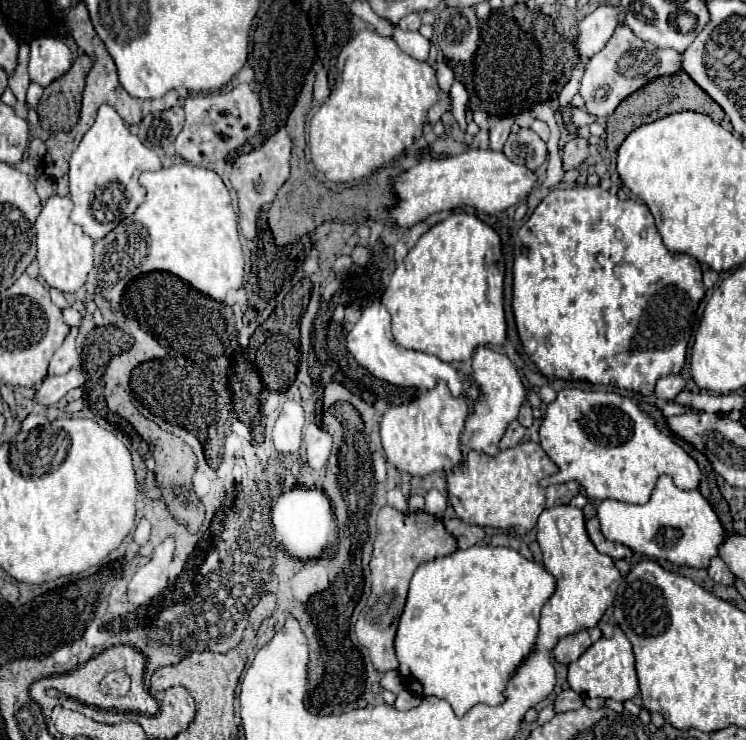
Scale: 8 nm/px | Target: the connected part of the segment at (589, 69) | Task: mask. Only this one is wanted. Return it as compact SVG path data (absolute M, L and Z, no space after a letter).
M619 20L611 40L607 42L607 46L587 62L585 74L581 78L579 94L583 96L585 108L589 110L589 114L603 118L603 116L613 114L613 110L627 96L631 96L635 90L643 88L647 82L661 78L661 76L667 76L667 74L681 72L681 64L683 64L683 54L679 54L677 50L671 50L671 48L657 48L651 42L639 40Z

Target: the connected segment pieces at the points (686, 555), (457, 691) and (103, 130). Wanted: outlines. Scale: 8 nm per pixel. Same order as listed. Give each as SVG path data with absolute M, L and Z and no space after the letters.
M661 476L657 480L647 504L639 506L617 500L603 500L597 508L597 518L607 540L619 542L647 558L665 558L673 564L685 564L691 568L709 566L709 560L717 556L725 532L715 510L699 494L699 490L681 490L669 476Z
M475 544L467 550L423 562L413 574L395 636L399 674L407 690L415 696L437 696L447 700L457 716L463 716L475 704L501 704L509 676L533 650L541 608L553 592L555 578L541 564L529 562L513 548Z
M101 106L95 124L87 130L81 144L75 148L69 160L69 188L73 200L71 220L79 224L93 240L109 234L125 216L131 216L145 198L145 190L137 178L145 170L159 170L159 156L141 144L141 140L129 132L121 116L111 106Z

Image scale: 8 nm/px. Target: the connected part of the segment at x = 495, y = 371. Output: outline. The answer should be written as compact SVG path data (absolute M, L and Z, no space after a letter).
M479 346L473 354L473 382L479 386L481 396L471 402L471 412L469 418L465 420L465 430L461 434L461 444L467 446L469 450L475 450L479 454L487 456L497 456L499 442L507 430L507 426L517 418L519 408L525 400L525 390L521 384L521 378L517 374L517 368L513 362L501 354L495 352L487 346Z

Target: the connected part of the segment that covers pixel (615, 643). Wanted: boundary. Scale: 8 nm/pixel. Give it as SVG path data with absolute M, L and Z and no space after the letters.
M615 628L613 638L597 640L577 662L569 664L567 680L569 680L569 686L581 696L589 696L589 698L599 696L605 700L613 698L617 702L635 698L639 694L639 678L635 670L635 654L633 654L631 642L619 628Z

